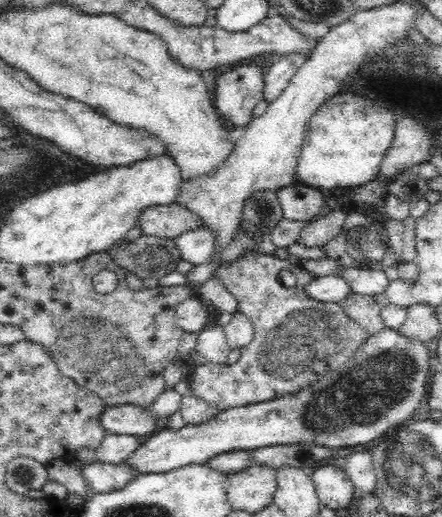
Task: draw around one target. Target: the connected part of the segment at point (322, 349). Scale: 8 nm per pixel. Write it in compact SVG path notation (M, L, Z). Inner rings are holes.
M249 251L236 260L221 263L211 271L211 277L217 278L225 289L237 302L237 311L245 314L252 321L255 331L253 341L240 349L241 356L234 364L222 366L207 362L195 367L192 377L188 379L189 389L209 405L222 412L235 406L258 404L271 401L278 397L287 396L306 388L307 385L317 381L325 373L343 365L371 336L353 321L339 303L325 303L310 298L303 287L315 275L303 270L298 265L292 265L286 260L265 255L257 251ZM282 269L293 272L296 283L292 287L285 287L278 280L278 273Z

